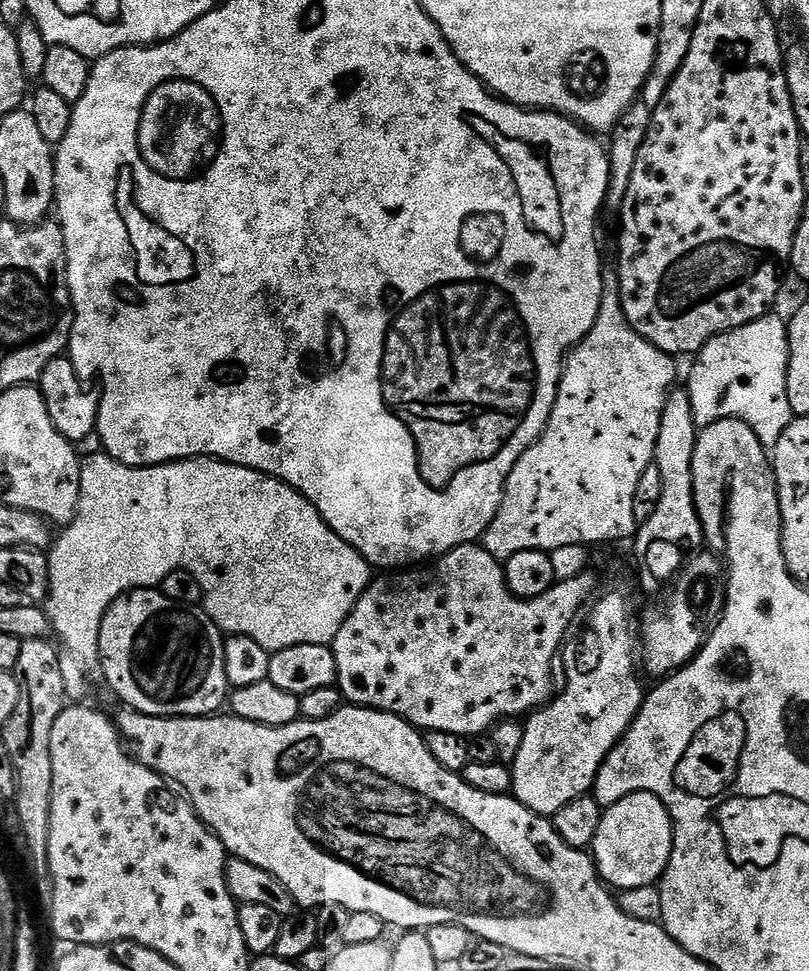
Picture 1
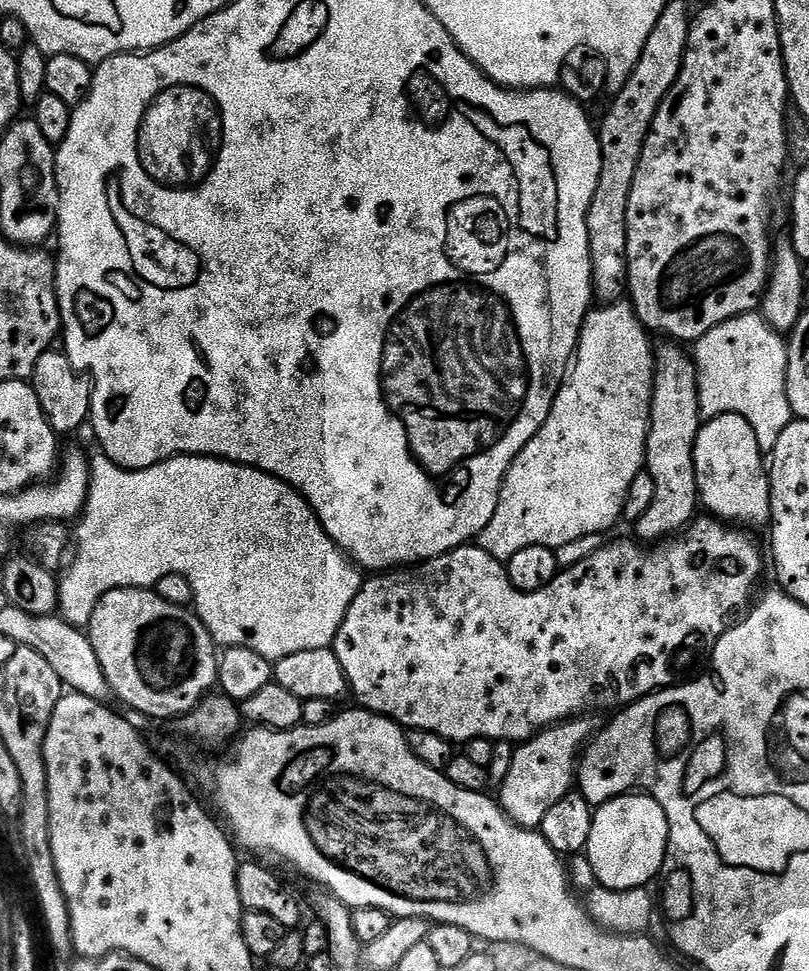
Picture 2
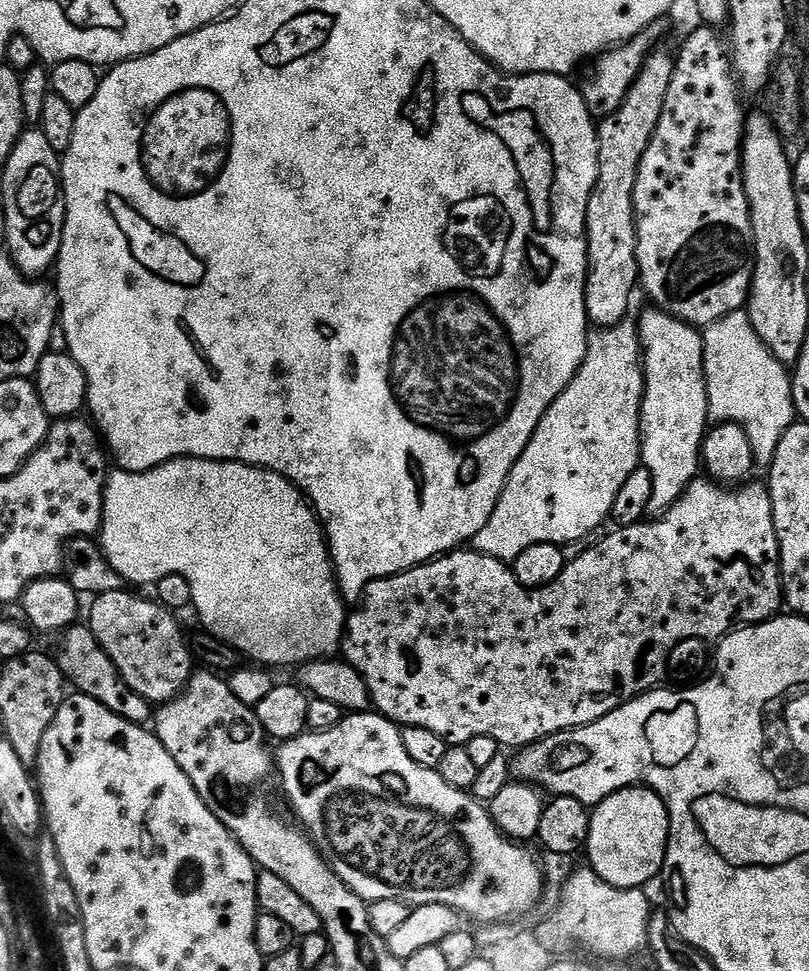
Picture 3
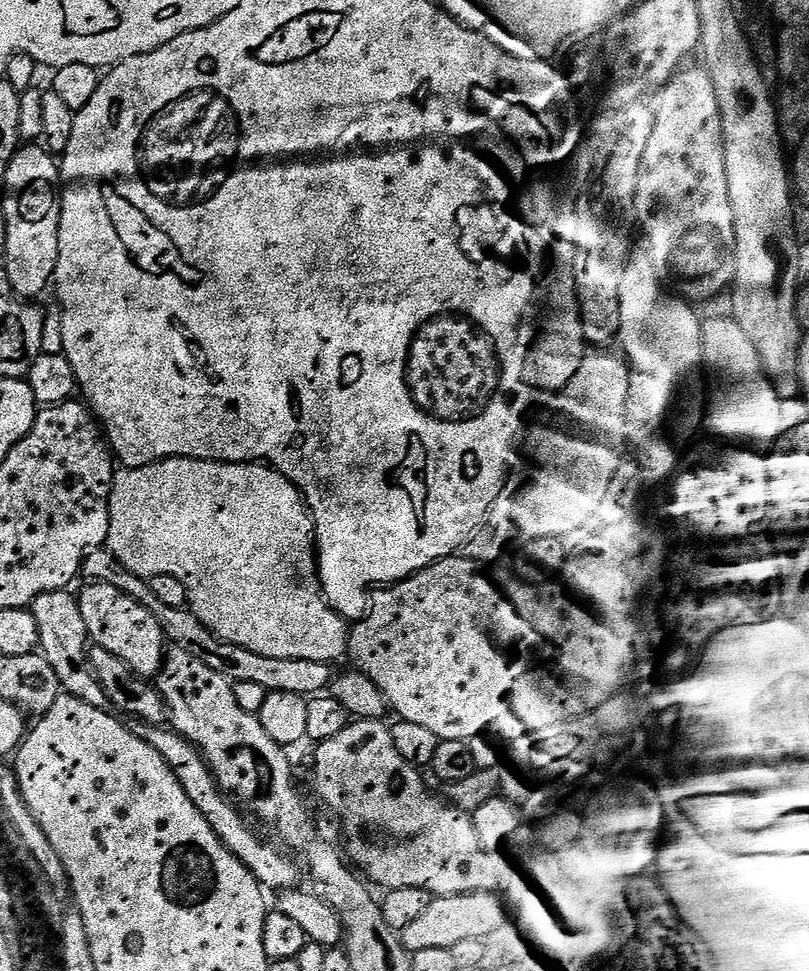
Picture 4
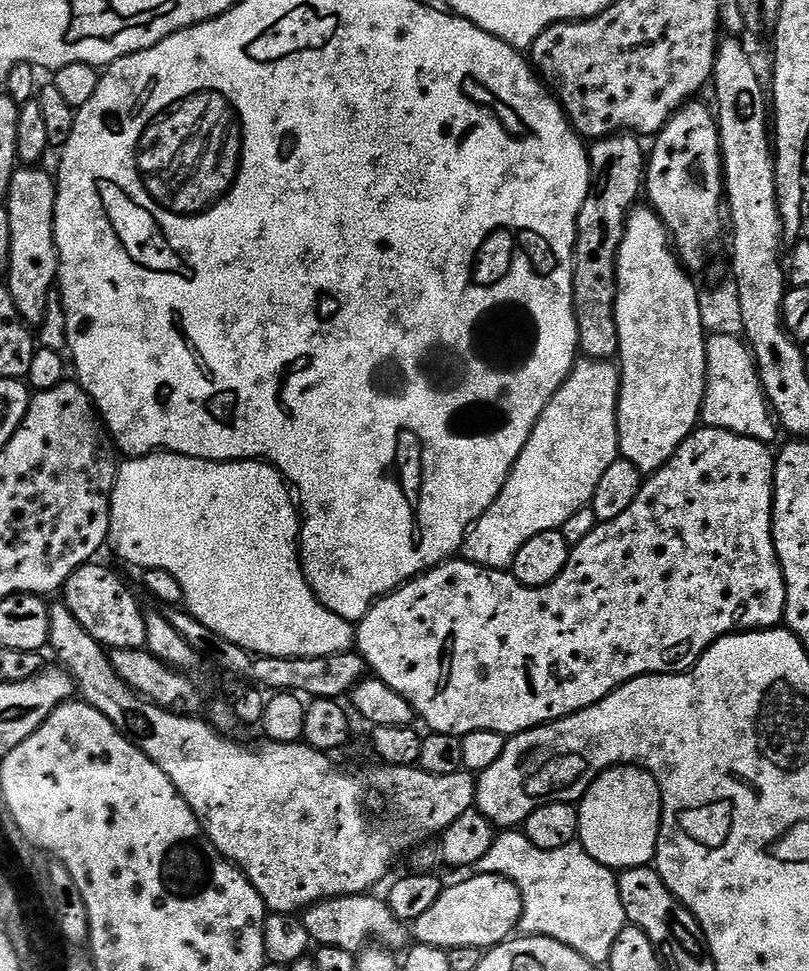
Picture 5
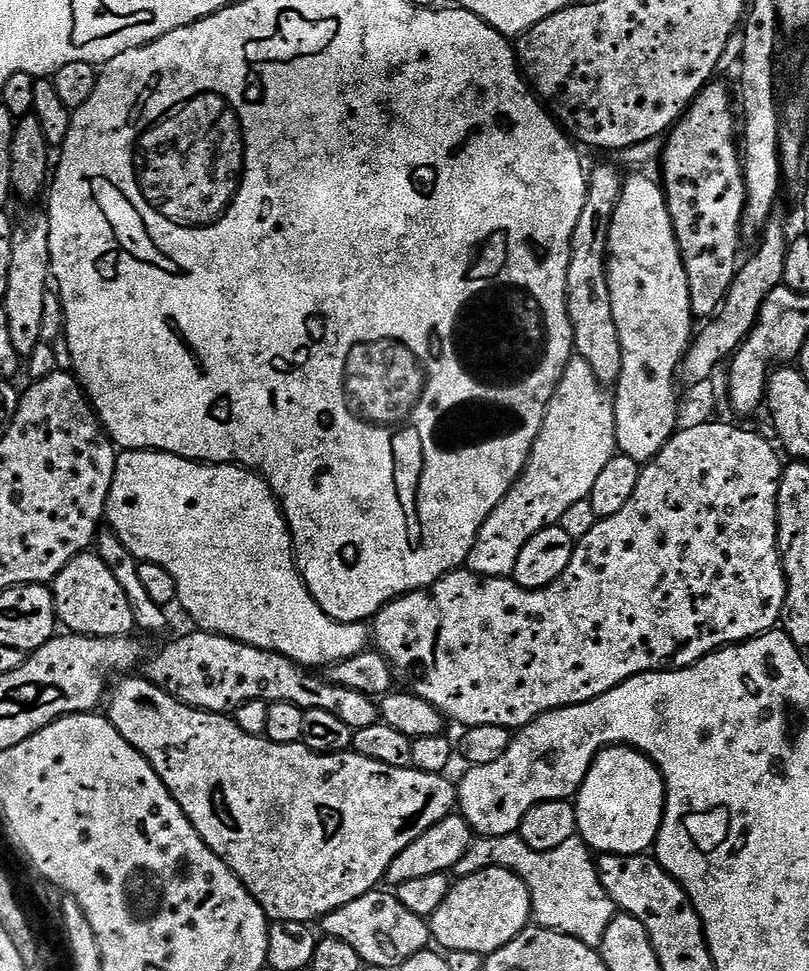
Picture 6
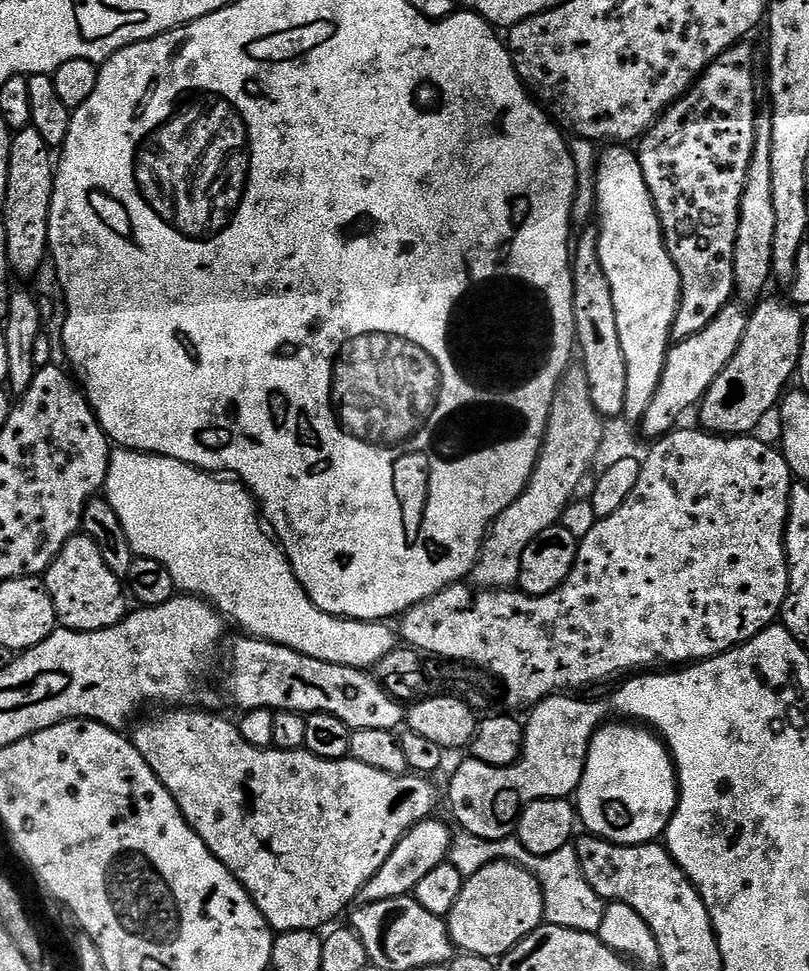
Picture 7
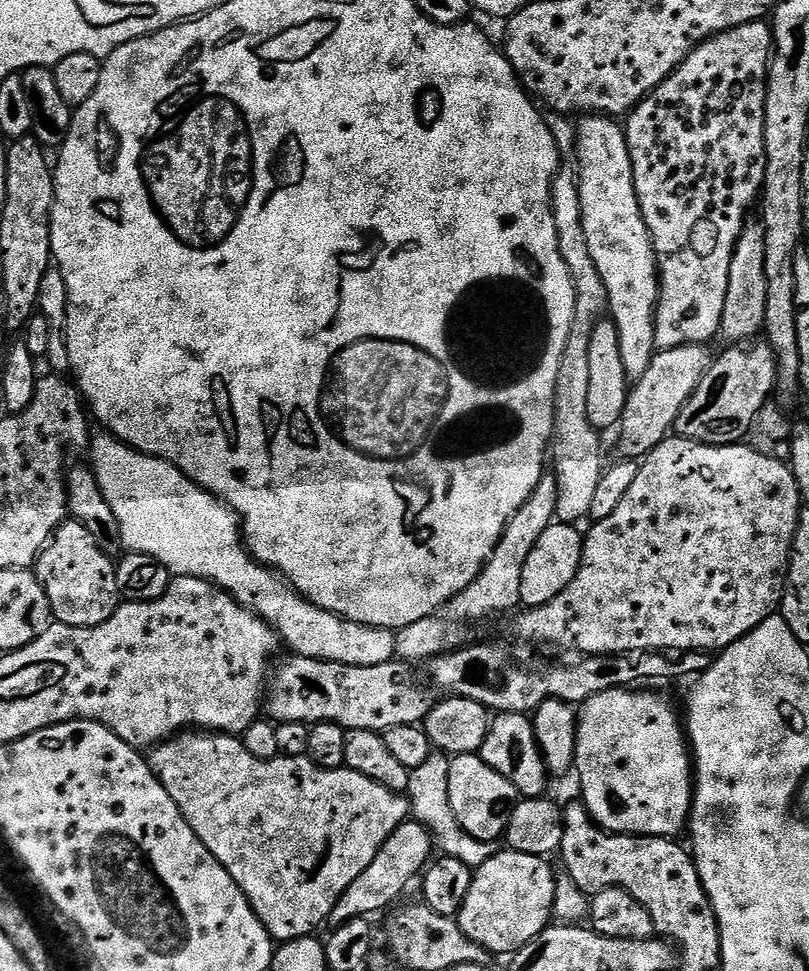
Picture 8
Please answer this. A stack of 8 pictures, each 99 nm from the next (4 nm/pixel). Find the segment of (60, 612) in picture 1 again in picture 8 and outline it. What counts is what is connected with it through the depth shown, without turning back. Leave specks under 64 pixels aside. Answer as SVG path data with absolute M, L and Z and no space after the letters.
M111 434L103 435L91 437L90 467L98 478L98 486L102 486L102 494L106 494L106 502L110 502L110 510L114 510L124 548L128 552L146 554L162 562L162 566L166 566L166 570L173 577L202 578L218 585L223 592L231 594L242 607L269 624L289 653L326 662L342 662L346 666L378 666L389 663L396 656L396 632L393 629L368 628L365 624L343 620L333 612L309 604L287 580L249 556L242 539L240 517L218 497L198 487L168 460L149 456L147 452L139 452L137 448L129 448L124 441Z

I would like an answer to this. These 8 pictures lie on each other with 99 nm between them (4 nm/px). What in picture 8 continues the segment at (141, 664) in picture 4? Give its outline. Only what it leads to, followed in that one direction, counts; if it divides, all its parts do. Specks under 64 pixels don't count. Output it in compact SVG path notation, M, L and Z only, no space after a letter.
M71 518L52 535L36 560L34 571L42 590L46 590L46 598L50 598L52 619L57 624L93 628L106 622L122 603L113 557L98 550L98 542L90 538L86 526Z

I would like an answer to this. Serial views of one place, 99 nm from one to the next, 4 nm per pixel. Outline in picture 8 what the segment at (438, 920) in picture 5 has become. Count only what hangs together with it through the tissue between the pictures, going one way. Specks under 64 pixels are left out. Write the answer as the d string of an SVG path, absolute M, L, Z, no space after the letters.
M497 850L481 868L475 869L470 882L470 894L466 894L466 902L462 902L462 910L458 917L466 938L478 942L478 946L482 946L489 954L515 954L519 948L526 946L526 942L542 934L542 930L549 927L553 919L552 907L556 893L556 876L548 863L543 856Z

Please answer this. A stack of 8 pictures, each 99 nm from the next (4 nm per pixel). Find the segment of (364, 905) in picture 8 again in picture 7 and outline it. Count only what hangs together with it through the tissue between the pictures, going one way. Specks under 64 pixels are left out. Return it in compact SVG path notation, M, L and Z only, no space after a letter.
M429 818L418 822L410 831L390 850L390 858L382 862L382 867L366 886L362 886L358 900L360 904L373 904L382 902L386 898L398 898L415 893L418 882L430 874L430 870L442 866L452 851L453 829L448 829L442 821L437 818Z

